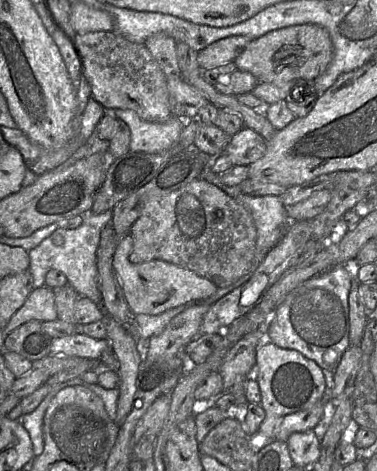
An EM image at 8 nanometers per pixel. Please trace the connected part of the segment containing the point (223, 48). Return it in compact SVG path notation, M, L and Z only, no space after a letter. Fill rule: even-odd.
M236 35L213 42L198 52L198 64L202 70L208 70L227 62L234 62L251 40L253 39Z

